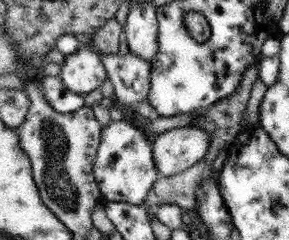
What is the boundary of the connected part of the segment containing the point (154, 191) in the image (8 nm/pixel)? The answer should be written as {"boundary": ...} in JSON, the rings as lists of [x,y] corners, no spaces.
{"boundary":[[[202,158],[180,173],[168,177],[160,175],[142,204],[147,213],[155,213],[157,207],[162,204],[176,204],[181,208],[194,210],[198,187],[206,170],[206,159]]]}

